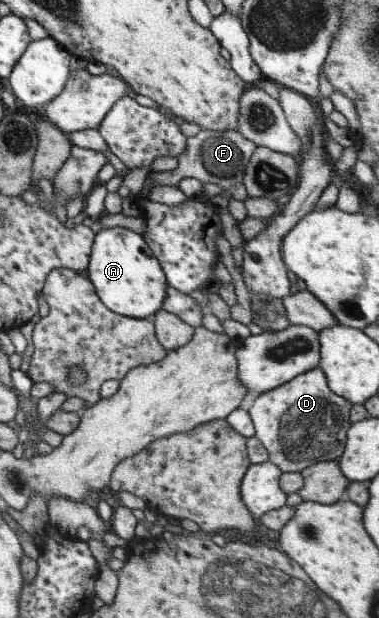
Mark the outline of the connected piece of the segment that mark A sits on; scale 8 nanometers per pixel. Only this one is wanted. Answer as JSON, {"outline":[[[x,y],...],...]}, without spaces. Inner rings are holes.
{"outline":[[[123,227],[102,228],[93,236],[89,260],[84,275],[110,311],[126,317],[149,319],[161,307],[167,281],[157,259],[140,234]]]}

